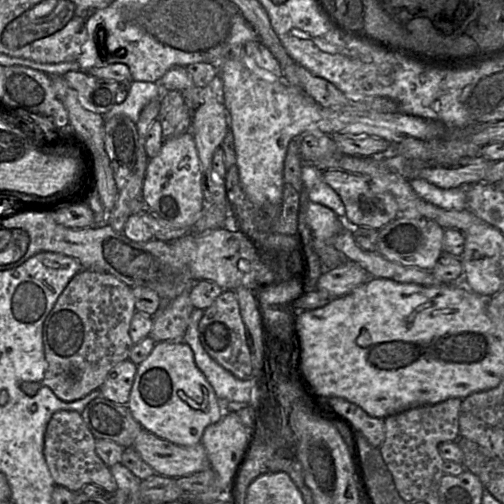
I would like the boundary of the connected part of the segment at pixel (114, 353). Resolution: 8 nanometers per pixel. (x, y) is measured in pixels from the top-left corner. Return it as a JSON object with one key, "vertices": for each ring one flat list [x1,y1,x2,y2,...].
{"vertices":[[82,269,71,279,43,325,43,346,47,362,44,383,59,399,71,402,99,389,110,370,129,358,134,345,129,335,129,328,135,312,131,287,113,275]]}

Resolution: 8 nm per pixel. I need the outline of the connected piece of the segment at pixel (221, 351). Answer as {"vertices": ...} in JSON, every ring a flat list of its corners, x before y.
{"vertices":[[224,290,212,305,205,309,198,329,203,348,217,363,241,380,252,378,252,360,247,329,240,313,235,290]]}

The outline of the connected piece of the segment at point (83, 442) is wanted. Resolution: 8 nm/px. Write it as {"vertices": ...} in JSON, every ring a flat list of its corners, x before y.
{"vertices":[[71,410,55,412,49,420,45,435,43,454,55,485,77,493,87,484,96,484,110,494,117,490,117,483,108,467,97,455,96,438,85,424,81,414]]}

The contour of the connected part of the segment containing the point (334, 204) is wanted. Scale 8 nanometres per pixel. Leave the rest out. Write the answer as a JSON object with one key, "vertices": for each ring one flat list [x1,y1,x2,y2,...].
{"vertices":[[312,164,302,166,302,180,307,190,309,200,332,209,337,216,344,217,347,225,346,208,337,192,323,178,323,171]]}

